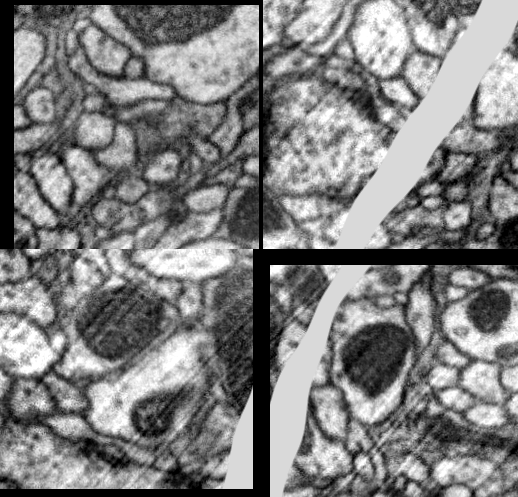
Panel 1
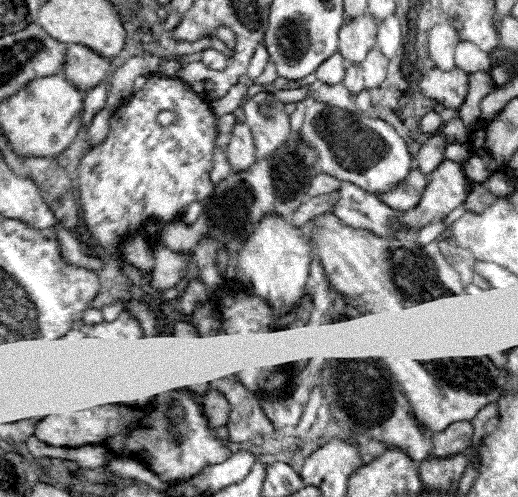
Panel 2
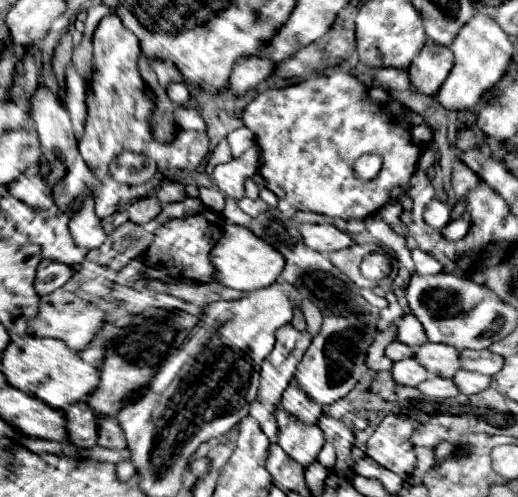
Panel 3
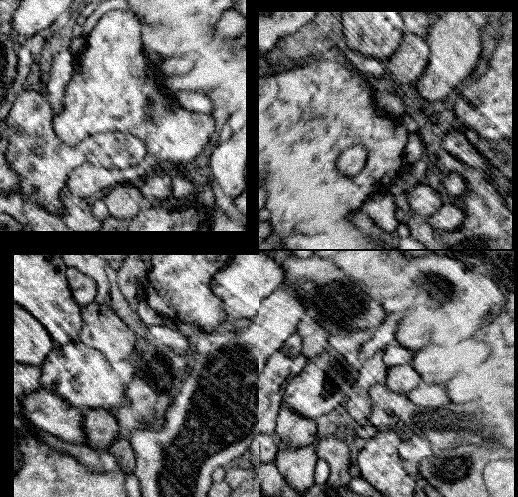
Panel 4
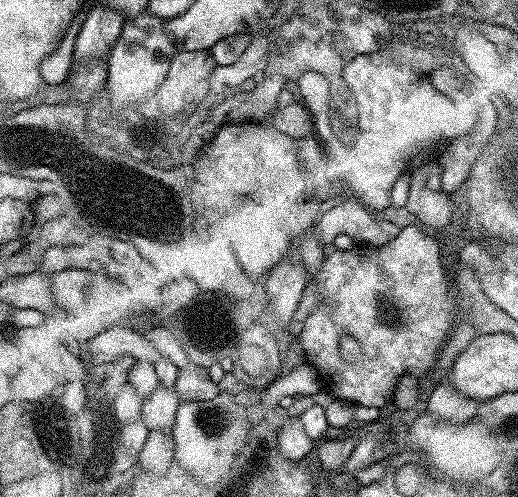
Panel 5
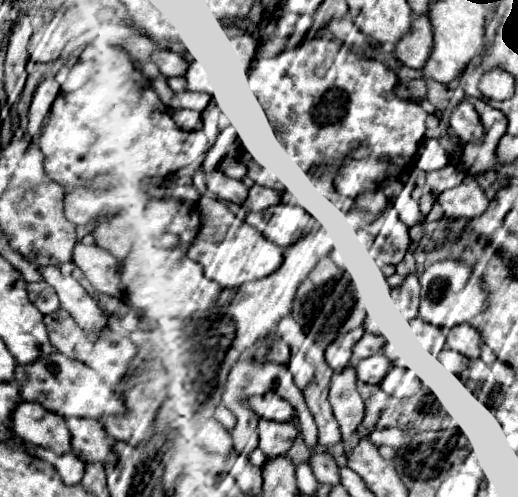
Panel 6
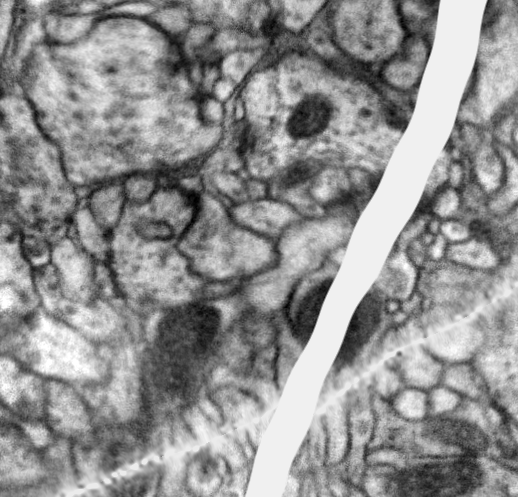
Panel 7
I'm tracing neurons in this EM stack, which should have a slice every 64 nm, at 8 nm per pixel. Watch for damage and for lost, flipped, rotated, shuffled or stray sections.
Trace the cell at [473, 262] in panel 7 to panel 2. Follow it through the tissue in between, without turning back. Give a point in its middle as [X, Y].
[225, 33]

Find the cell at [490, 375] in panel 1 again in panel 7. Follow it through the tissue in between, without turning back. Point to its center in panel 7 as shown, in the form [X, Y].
[416, 369]

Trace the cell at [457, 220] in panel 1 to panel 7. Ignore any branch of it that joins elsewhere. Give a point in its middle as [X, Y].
[456, 233]

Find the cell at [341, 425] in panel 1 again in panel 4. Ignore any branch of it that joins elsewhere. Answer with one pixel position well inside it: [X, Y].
[293, 433]

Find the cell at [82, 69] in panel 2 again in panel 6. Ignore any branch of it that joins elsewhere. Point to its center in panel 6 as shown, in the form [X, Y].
[412, 51]

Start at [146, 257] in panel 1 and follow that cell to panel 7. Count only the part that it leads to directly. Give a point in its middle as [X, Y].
[227, 254]

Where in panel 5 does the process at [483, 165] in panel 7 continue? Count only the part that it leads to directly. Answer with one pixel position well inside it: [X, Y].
[367, 452]

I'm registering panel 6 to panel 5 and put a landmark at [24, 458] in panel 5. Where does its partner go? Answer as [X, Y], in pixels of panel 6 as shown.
[459, 487]

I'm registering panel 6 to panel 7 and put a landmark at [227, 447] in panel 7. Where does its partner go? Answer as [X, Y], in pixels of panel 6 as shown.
[234, 463]

